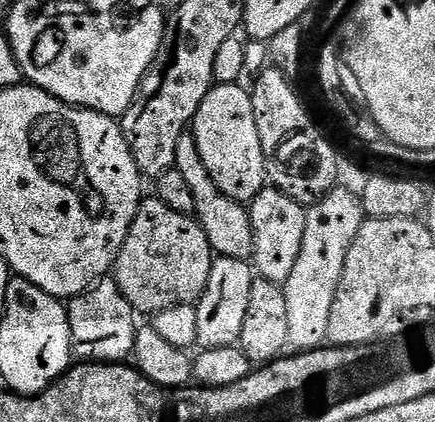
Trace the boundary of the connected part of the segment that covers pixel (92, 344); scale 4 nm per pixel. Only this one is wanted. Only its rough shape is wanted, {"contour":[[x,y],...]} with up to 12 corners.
{"contour":[[113,278],[68,303],[79,360],[122,361],[140,323]]}

